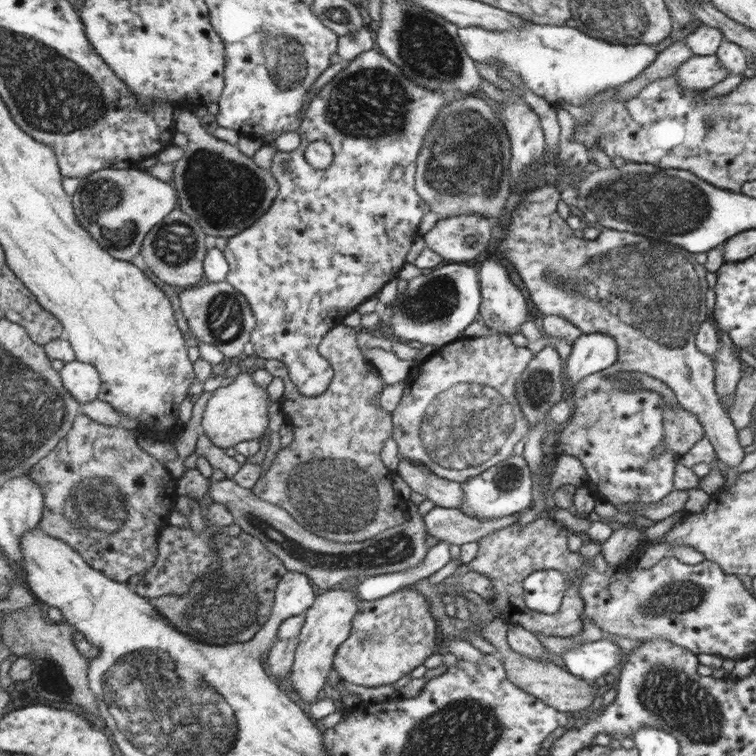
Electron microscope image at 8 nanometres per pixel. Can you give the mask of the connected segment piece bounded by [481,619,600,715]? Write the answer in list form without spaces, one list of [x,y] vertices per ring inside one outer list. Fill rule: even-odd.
[[[494,619],[481,629],[481,637],[489,642],[495,648],[497,654],[501,656],[505,677],[513,685],[517,686],[525,694],[531,694],[531,696],[536,697],[542,704],[552,706],[554,709],[559,709],[567,714],[576,715],[579,711],[583,711],[592,704],[595,697],[600,694],[600,692],[593,690],[592,682],[583,680],[579,676],[573,676],[572,673],[549,661],[533,660],[523,656],[523,654],[513,652],[508,645],[507,631],[509,631],[509,628],[510,625],[505,623],[505,621]]]

